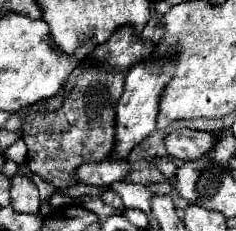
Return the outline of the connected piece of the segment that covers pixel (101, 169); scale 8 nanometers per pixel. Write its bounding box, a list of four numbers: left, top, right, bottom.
[76,159,128,187]

